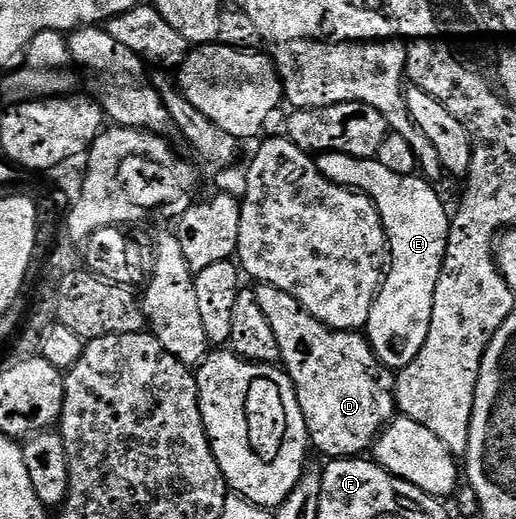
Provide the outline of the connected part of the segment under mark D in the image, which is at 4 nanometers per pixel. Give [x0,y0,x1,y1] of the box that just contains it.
[253,284,396,460]

